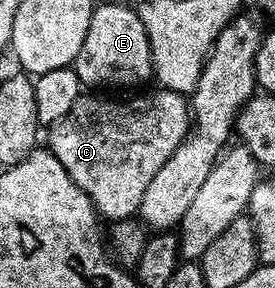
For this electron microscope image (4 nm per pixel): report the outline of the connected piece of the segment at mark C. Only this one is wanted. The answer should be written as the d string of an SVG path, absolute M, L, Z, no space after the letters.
M156 88L150 94L137 94L130 102L120 102L117 98L100 98L100 93L85 92L71 112L63 116L53 126L48 127L47 148L55 156L67 174L91 200L98 215L105 220L134 217L140 211L143 192L151 185L151 179L159 173L159 168L171 160L171 152L179 148L183 139L189 137L191 129L191 106L186 95L176 94L173 90Z

